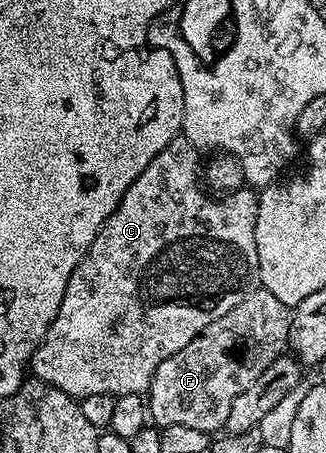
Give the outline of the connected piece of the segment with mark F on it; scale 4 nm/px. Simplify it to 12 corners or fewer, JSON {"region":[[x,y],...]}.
{"region":[[256,288],[158,368],[156,427],[224,429],[288,349],[292,307]]}

